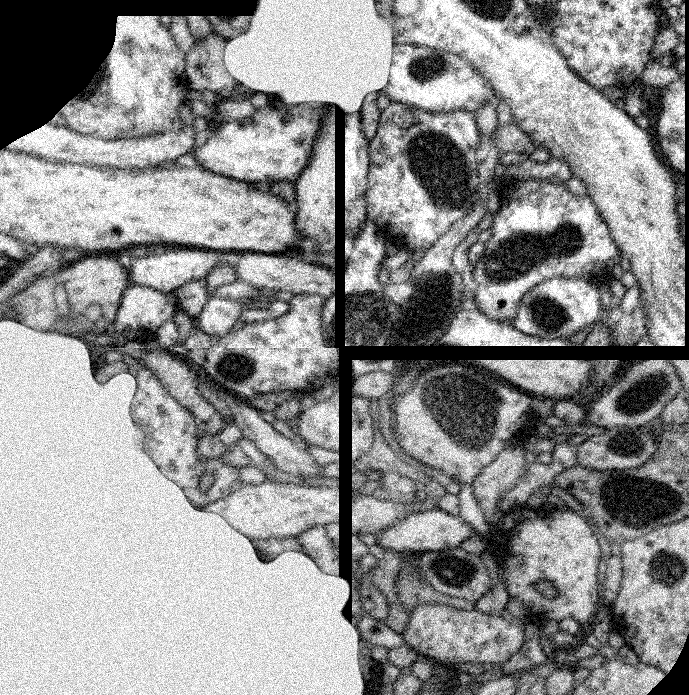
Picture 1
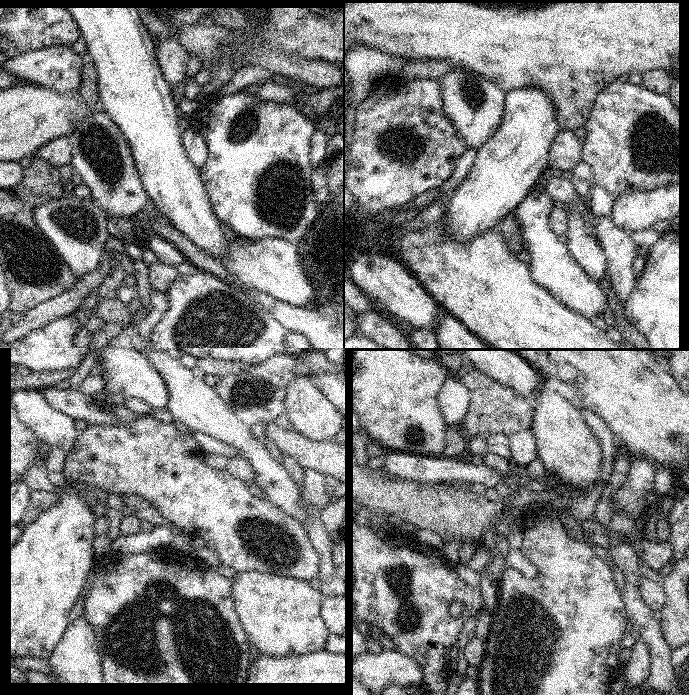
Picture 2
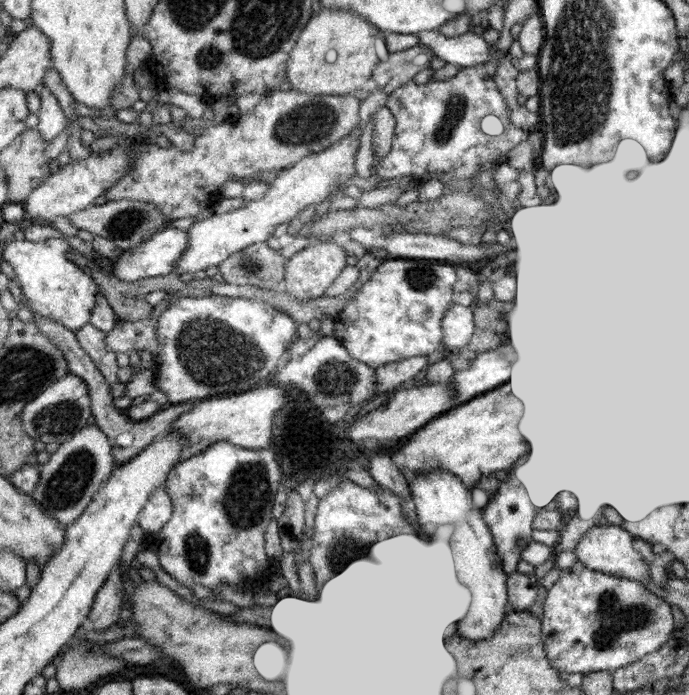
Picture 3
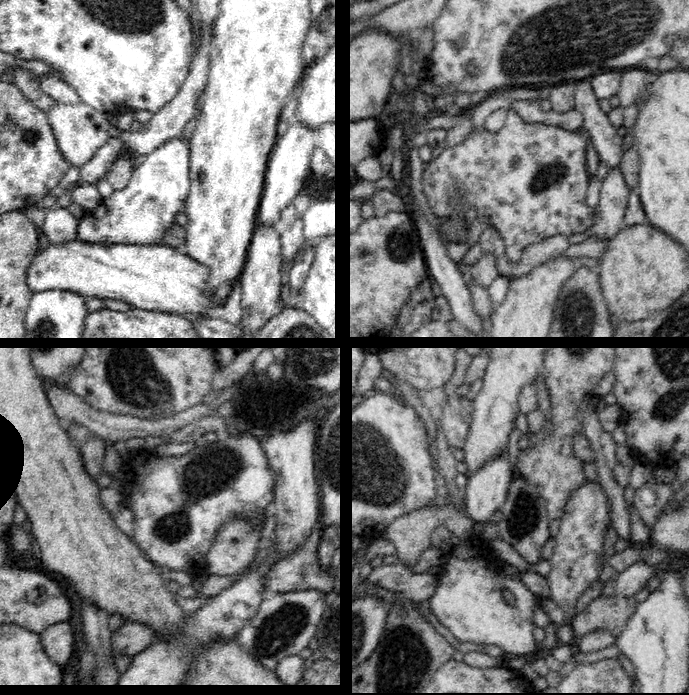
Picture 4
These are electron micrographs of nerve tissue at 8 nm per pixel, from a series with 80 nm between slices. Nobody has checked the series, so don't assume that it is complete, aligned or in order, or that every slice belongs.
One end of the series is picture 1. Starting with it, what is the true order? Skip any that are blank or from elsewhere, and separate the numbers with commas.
1, 4, 3, 2

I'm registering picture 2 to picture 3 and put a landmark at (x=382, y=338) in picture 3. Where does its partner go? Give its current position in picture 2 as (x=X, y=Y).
(x=388, y=368)

